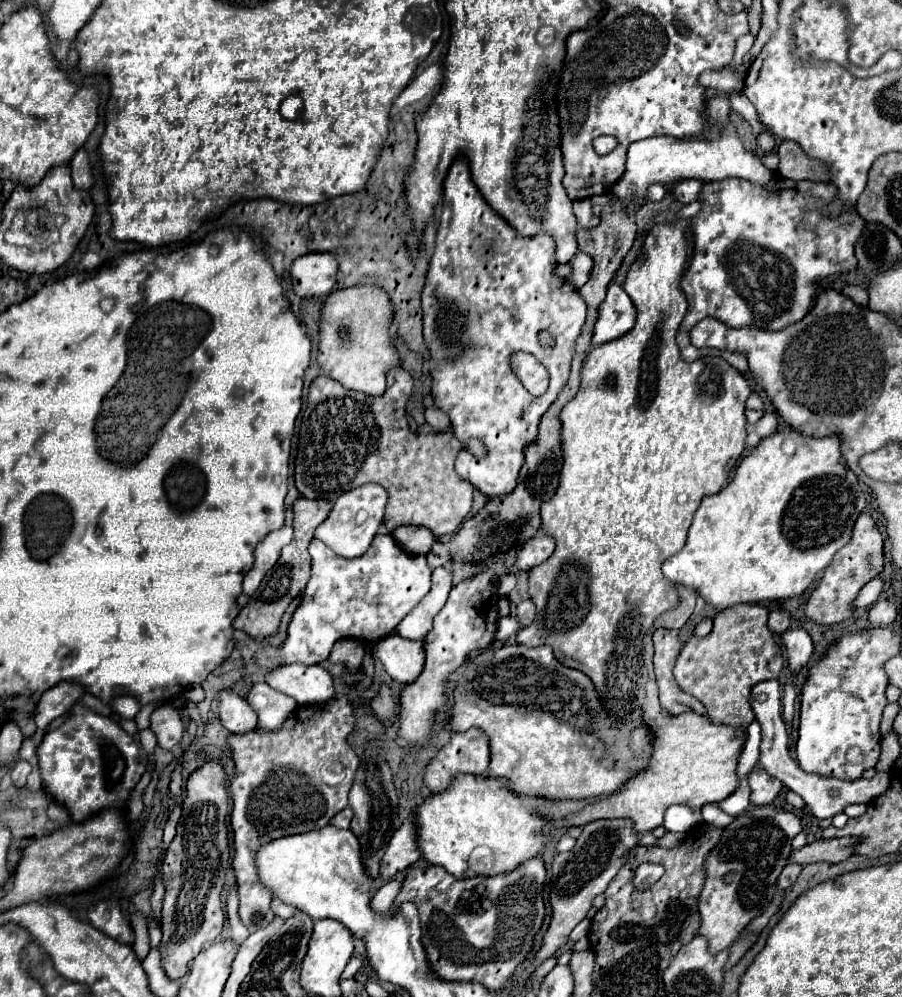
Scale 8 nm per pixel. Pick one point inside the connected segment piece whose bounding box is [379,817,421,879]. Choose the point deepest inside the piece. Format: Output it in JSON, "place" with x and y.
{"place":[402,851]}

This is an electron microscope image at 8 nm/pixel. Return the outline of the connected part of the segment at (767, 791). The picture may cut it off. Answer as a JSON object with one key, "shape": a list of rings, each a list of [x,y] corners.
{"shape":[[[751,769],[749,773],[749,787],[751,787],[751,805],[769,805],[781,793],[783,783],[773,781],[773,777],[765,769]]]}

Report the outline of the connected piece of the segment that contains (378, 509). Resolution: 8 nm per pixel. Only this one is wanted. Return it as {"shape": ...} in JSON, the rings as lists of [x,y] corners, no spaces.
{"shape":[[[367,483],[361,485],[345,495],[341,495],[329,513],[329,517],[315,529],[315,539],[325,543],[329,549],[333,549],[341,557],[359,557],[367,551],[371,545],[379,525],[383,523],[385,515],[385,505],[387,505],[387,493],[383,487],[377,483]]]}

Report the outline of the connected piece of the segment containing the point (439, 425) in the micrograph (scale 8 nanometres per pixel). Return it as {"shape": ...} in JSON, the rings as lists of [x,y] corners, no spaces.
{"shape":[[[429,407],[425,411],[425,419],[429,421],[429,425],[435,429],[435,431],[443,431],[447,429],[451,423],[449,423],[449,417],[445,417],[437,407]]]}

